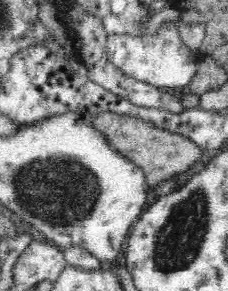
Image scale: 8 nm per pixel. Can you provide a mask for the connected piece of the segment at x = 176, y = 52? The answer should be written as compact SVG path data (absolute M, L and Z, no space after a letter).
M164 26L157 36L109 34L105 51L109 63L125 75L172 92L186 89L192 75L196 72L197 62L191 61L190 49L179 38L179 32L175 30L175 26Z

